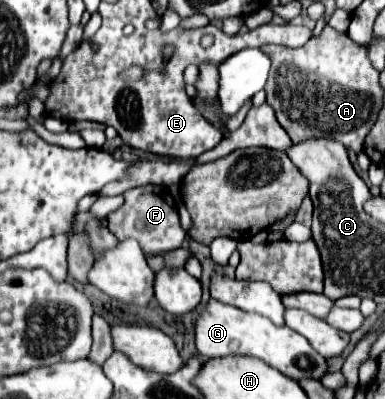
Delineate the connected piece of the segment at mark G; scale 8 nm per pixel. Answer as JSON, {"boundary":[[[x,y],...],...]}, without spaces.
{"boundary":[[[210,299],[208,307],[200,313],[196,321],[196,347],[198,353],[216,359],[216,357],[228,357],[228,355],[248,355],[262,359],[270,367],[276,367],[286,377],[294,381],[302,379],[322,379],[328,373],[328,363],[314,347],[308,343],[306,337],[298,335],[290,327],[278,327],[270,323],[270,319],[254,313],[246,313],[238,307],[220,303]]]}

